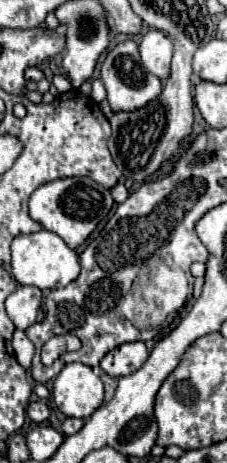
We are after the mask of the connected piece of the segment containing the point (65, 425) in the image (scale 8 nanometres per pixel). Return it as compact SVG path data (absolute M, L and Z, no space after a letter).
M66 418L66 420L62 422L62 432L64 432L66 436L76 434L76 432L84 426L84 422L86 422L86 420L82 420L82 418Z

